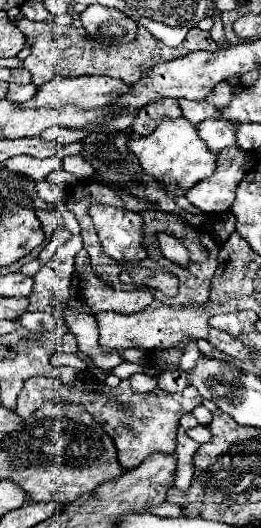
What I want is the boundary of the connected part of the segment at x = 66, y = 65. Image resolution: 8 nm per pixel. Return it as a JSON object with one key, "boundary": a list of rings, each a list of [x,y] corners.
{"boundary":[[[54,20],[38,22],[38,40],[32,44],[32,54],[24,60],[24,68],[34,74],[34,84],[42,86],[44,82],[56,76],[114,76],[124,82],[138,82],[140,80],[140,64],[158,64],[178,56],[184,56],[194,50],[218,50],[218,44],[210,38],[210,32],[200,28],[192,28],[186,40],[170,48],[156,40],[144,26],[138,26],[136,38],[126,46],[102,46],[96,40],[90,40],[84,28],[60,26]]]}

